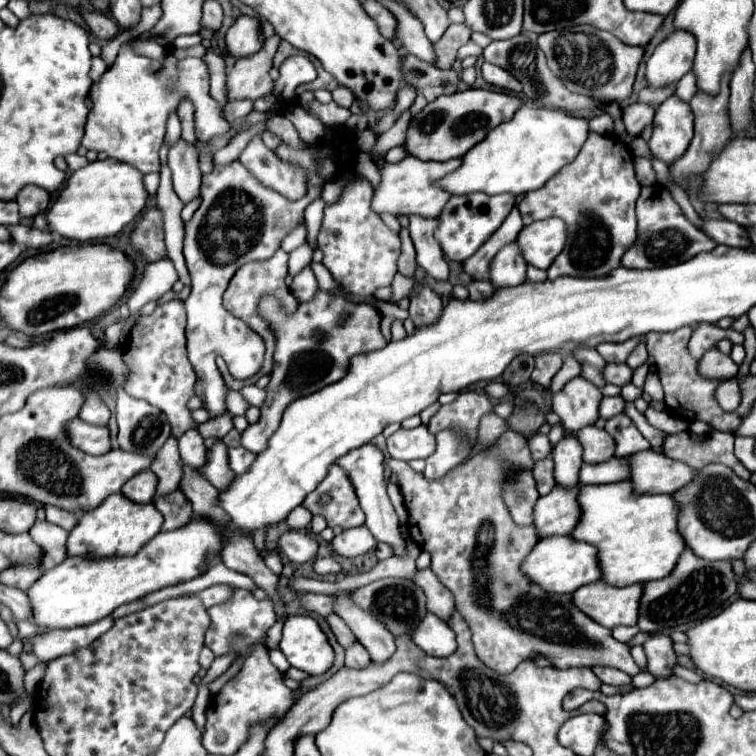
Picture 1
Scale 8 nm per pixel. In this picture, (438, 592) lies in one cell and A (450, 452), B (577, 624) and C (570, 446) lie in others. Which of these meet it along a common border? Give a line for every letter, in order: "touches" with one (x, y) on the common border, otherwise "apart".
A: apart
B: touches (445, 586)
C: apart

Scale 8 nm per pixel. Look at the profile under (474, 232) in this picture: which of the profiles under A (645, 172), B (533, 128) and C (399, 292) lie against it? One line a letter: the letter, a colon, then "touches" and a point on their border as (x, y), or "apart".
A: apart
B: touches (485, 193)
C: apart

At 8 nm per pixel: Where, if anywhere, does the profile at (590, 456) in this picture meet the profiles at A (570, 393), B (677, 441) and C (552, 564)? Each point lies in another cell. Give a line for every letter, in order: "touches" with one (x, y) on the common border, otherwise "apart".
A: touches (584, 427)
B: apart
C: apart

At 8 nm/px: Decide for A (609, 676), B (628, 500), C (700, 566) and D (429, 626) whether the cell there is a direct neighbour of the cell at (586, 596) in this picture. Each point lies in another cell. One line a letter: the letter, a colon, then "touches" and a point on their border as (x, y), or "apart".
A: apart
B: touches (621, 586)
C: touches (639, 603)
D: apart

